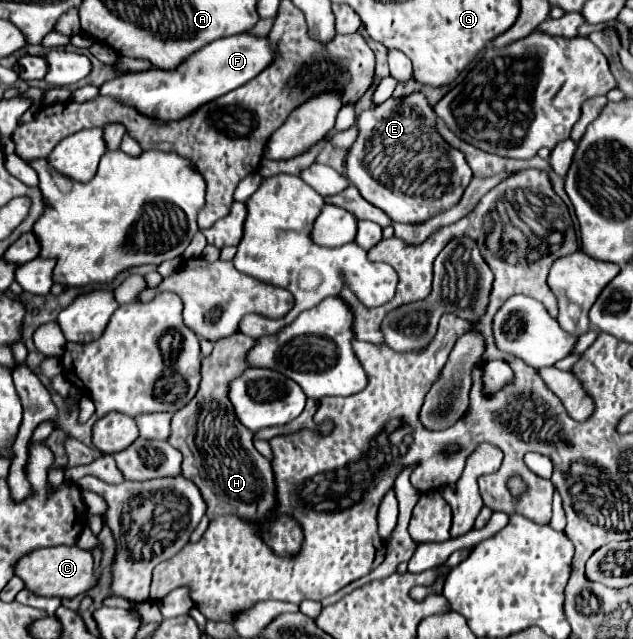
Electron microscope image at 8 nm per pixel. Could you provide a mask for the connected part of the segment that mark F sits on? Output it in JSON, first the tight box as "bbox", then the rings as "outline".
{"bbox":[98,33,272,119],"outline":[[[238,33],[232,37],[218,39],[208,47],[202,47],[200,51],[196,51],[196,55],[190,55],[184,63],[180,63],[176,71],[148,69],[142,73],[126,73],[122,77],[116,77],[114,81],[104,83],[98,91],[100,95],[116,95],[120,101],[140,107],[140,111],[144,111],[144,115],[148,117],[182,119],[184,115],[190,115],[196,107],[212,101],[214,97],[226,95],[228,91],[248,83],[270,63],[272,49],[268,37]]]}

